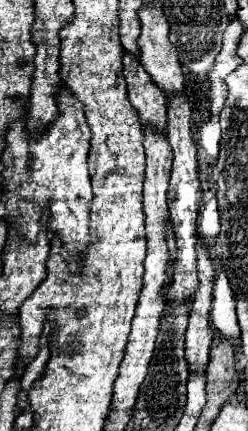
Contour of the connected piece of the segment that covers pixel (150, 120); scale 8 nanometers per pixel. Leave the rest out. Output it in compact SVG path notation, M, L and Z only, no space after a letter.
M123 50L123 74L127 80L127 92L129 92L129 102L141 116L141 124L155 126L157 130L165 132L167 124L167 100L165 94L153 84L151 76L145 74L143 64L139 58L129 56Z

